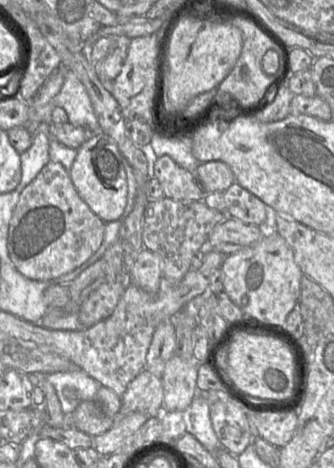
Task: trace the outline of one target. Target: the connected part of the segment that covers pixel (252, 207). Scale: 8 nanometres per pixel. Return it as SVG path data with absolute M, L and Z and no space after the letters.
M234 182L224 192L226 213L246 224L262 225L267 216L267 206L258 197Z

